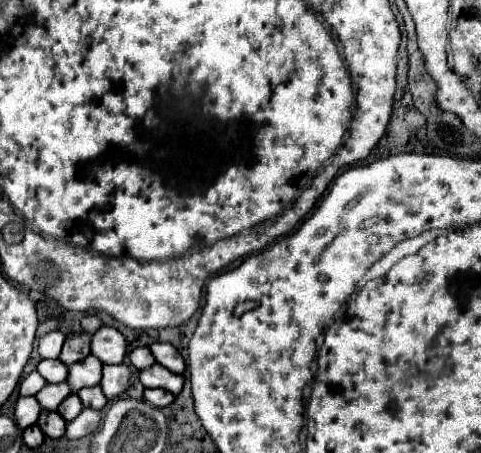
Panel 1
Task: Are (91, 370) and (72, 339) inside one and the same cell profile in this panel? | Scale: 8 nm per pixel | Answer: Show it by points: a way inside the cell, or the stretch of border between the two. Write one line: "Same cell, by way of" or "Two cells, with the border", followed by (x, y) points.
Two cells, with the border (68, 367), (71, 364), (75, 364), (75, 362), (84, 360), (90, 353)

